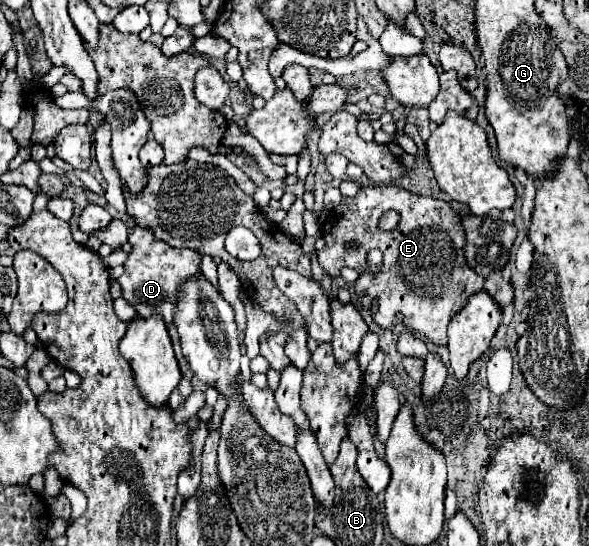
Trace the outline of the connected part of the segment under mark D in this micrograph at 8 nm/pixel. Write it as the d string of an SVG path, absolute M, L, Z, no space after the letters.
M135 226L129 232L129 244L133 246L133 252L129 254L129 260L123 264L125 274L119 278L119 284L123 288L123 298L137 308L139 318L149 318L153 314L159 314L167 324L171 324L177 300L177 288L181 280L199 274L199 252L189 248L167 246L167 242L155 240L151 230L143 230L139 226Z

